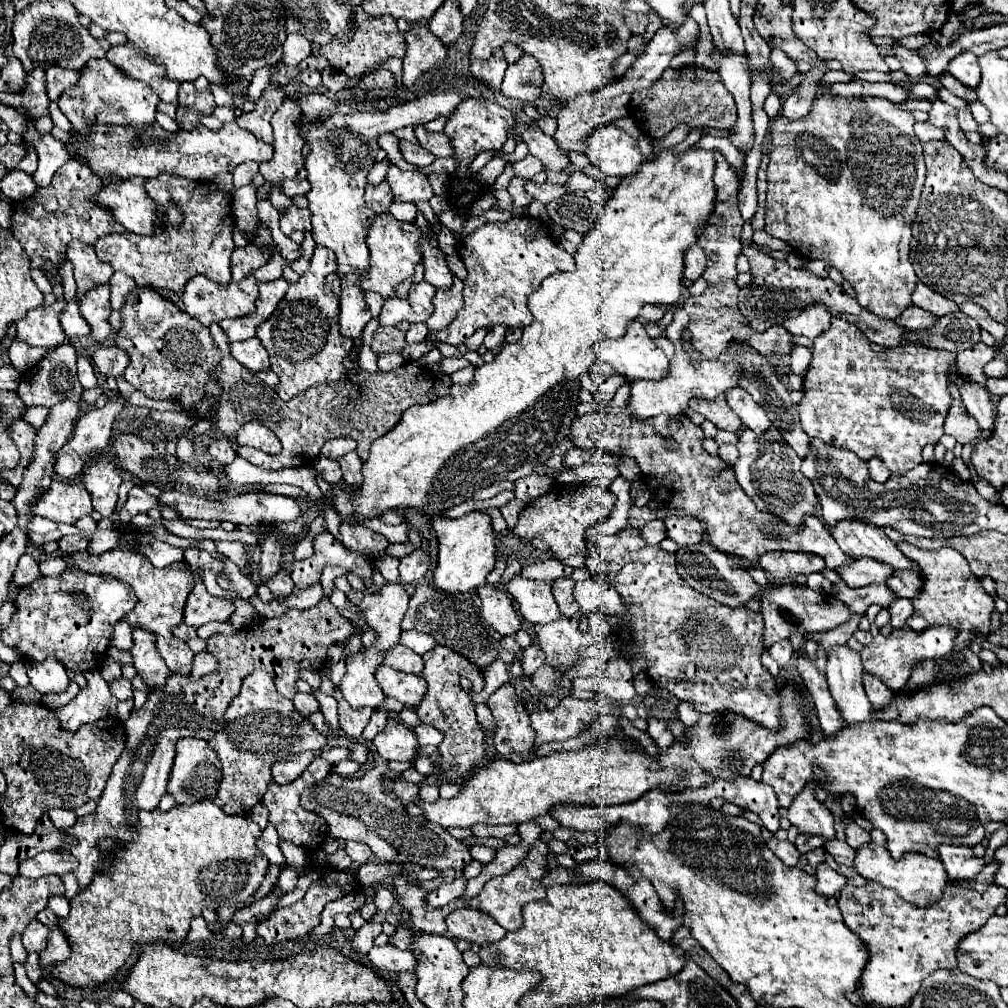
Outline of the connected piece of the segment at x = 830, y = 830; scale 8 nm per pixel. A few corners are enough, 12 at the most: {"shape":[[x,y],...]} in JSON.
{"shape":[[816,785],[798,793],[788,819],[800,833],[834,841],[834,817],[814,797]]}

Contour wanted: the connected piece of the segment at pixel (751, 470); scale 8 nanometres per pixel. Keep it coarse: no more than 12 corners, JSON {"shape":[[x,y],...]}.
{"shape":[[744,429],[736,479],[792,527],[816,513],[802,459],[770,429]]}

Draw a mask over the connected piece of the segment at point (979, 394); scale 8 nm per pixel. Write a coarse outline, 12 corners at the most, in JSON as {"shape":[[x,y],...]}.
{"shape":[[958,385],[968,413],[992,433],[990,393],[978,385]]}

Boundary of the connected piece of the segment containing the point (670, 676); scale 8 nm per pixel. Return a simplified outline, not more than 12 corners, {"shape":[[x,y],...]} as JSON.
{"shape":[[638,529],[594,539],[620,653],[700,713],[780,729],[764,621]]}

